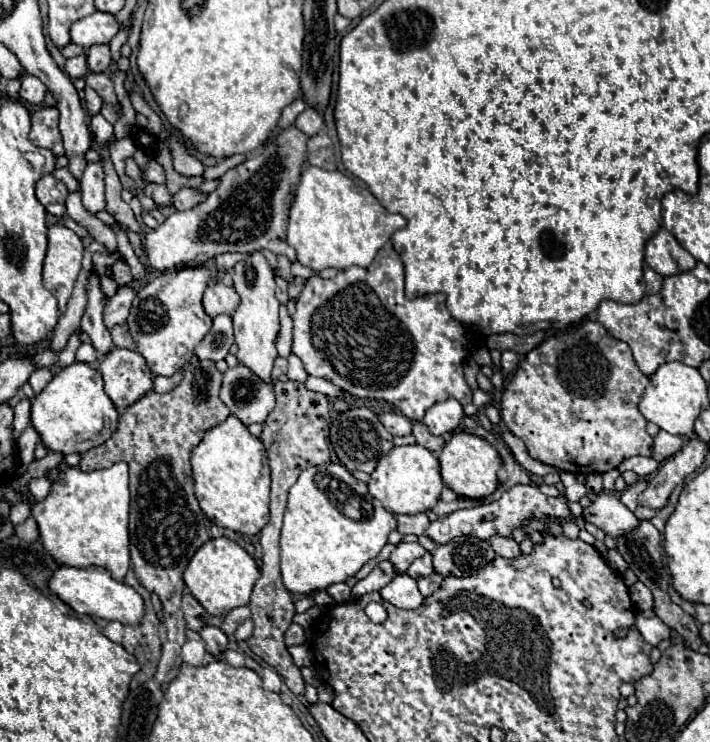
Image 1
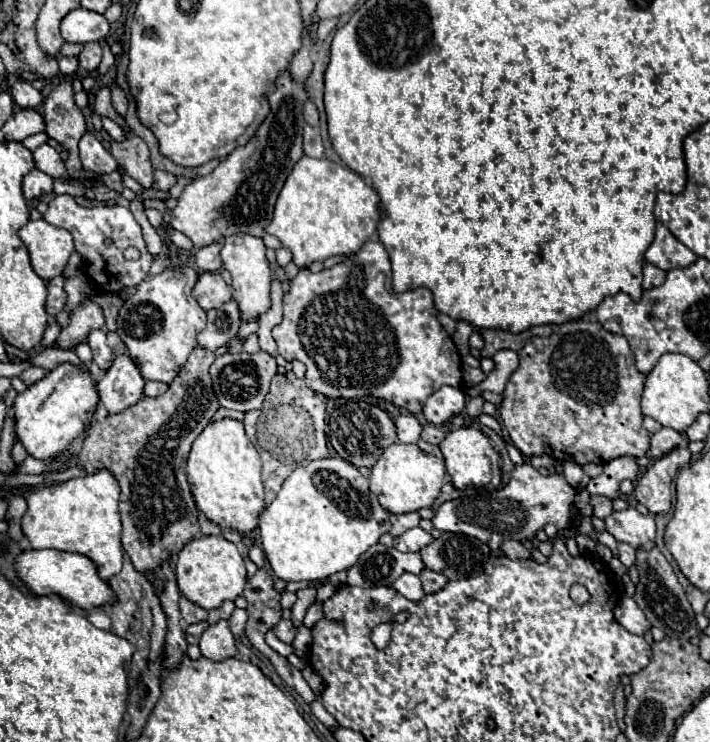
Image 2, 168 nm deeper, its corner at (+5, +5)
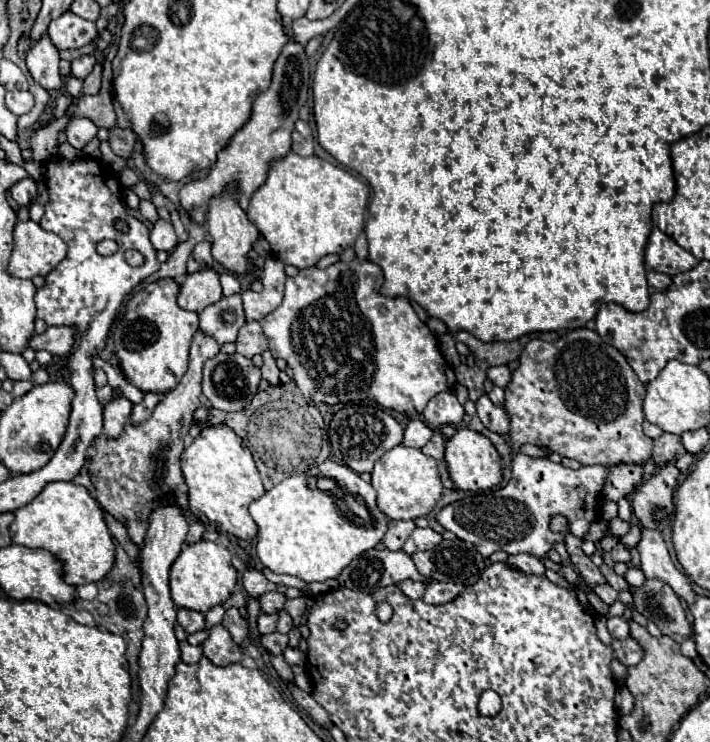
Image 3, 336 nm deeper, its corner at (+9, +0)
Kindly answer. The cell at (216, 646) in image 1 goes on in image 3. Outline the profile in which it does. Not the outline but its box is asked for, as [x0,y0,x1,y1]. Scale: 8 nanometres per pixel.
[203,626,243,666]

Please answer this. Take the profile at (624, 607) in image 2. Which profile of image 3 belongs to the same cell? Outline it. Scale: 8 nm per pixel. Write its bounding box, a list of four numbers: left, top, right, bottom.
[607,616,629,640]

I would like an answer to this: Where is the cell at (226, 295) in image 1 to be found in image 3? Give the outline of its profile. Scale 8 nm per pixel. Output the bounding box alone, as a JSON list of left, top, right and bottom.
[179,268,221,312]

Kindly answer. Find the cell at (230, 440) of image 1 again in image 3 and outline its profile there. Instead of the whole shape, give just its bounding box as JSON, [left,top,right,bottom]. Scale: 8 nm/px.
[181,424,265,540]

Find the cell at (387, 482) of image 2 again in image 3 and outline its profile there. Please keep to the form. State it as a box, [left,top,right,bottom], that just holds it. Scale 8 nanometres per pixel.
[371,444,443,520]

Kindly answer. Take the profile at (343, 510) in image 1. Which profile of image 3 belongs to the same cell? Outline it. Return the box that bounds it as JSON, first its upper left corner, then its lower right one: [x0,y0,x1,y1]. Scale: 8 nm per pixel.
[249,460,389,582]

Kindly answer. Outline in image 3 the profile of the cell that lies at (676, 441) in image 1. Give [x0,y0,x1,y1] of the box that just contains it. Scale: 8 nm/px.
[653,434,681,466]

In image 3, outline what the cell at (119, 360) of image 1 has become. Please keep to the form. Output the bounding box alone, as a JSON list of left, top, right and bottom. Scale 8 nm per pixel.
[103,394,133,440]

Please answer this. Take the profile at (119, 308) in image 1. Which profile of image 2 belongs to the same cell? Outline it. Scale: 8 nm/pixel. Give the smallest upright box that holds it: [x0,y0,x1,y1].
[57,299,105,349]

